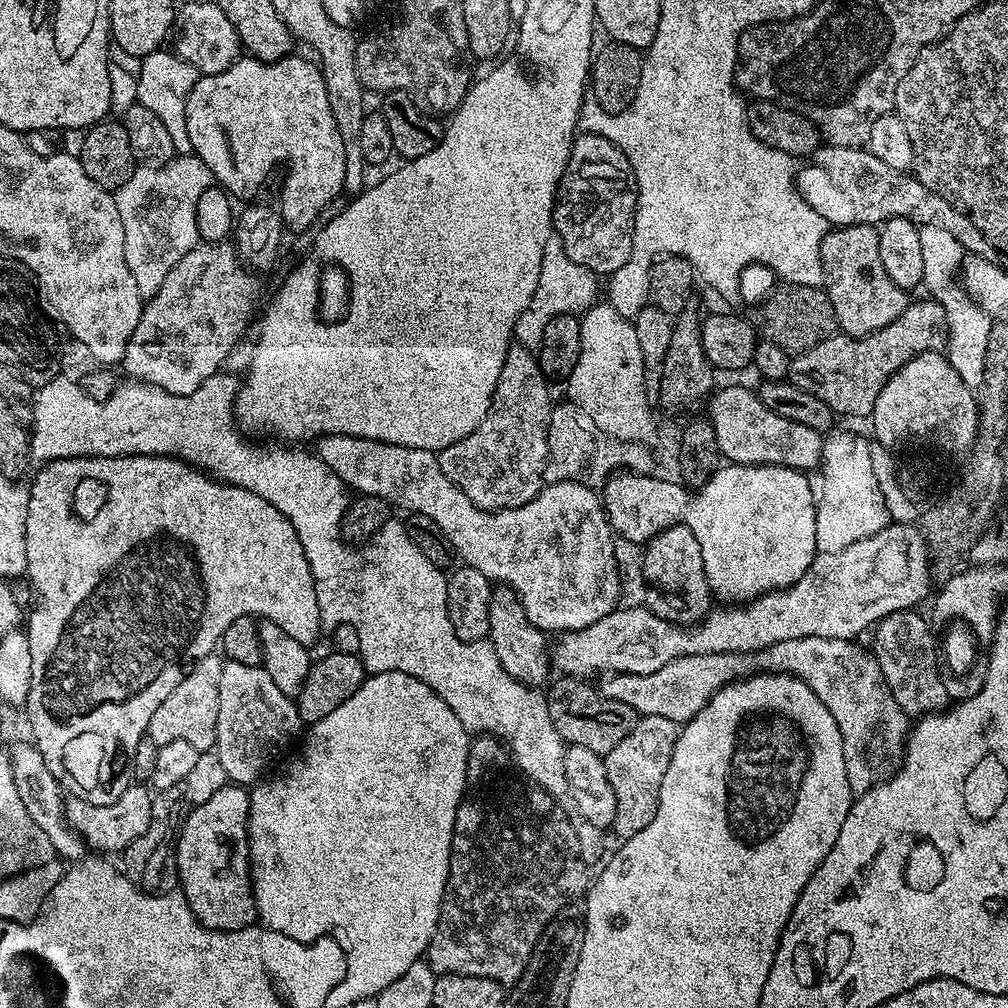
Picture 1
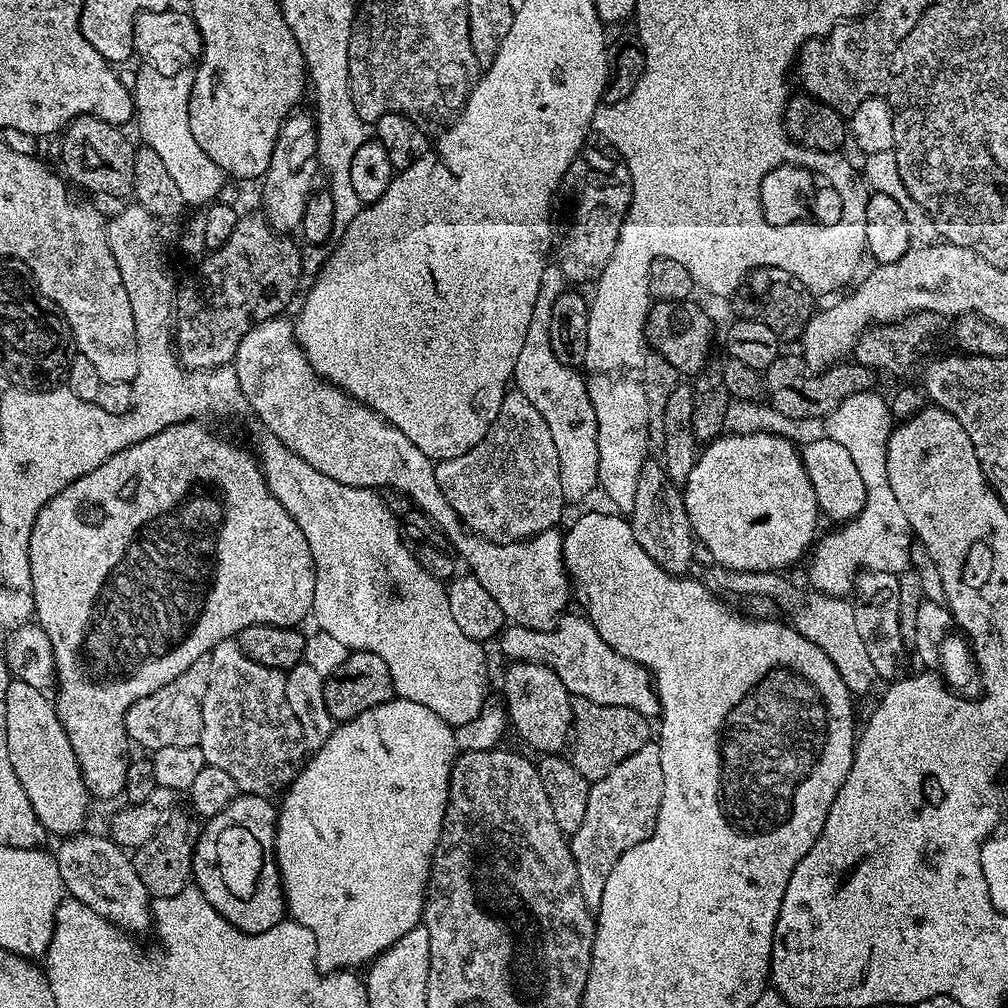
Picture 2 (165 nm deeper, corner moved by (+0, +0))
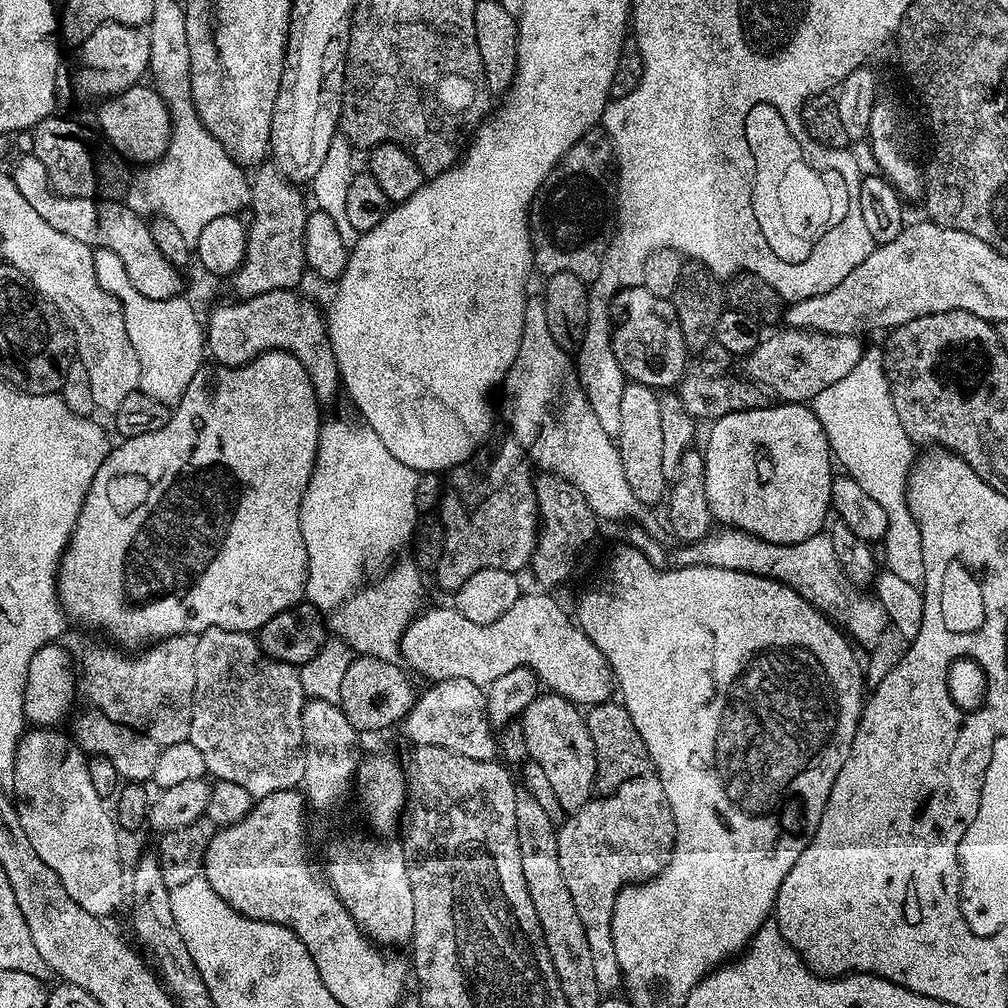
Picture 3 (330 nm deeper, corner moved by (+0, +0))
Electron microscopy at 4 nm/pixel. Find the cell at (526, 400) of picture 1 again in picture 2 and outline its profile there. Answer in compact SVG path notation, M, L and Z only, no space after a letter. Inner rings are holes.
M515 390L504 393L498 418L494 418L482 442L466 450L466 454L458 454L458 458L439 461L436 464L436 477L446 502L454 506L461 524L494 544L528 540L539 532L556 528L566 507L560 481L558 449L554 446L554 438L550 438L550 426L546 426L546 418L538 414L535 406L530 406L530 398Z

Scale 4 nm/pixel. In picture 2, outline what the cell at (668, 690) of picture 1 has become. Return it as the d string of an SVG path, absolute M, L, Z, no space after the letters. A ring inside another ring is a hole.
M583 615L567 616L549 629L505 627L498 637L498 645L509 656L509 661L529 660L531 664L547 664L558 678L562 678L562 686L566 686L572 696L581 696L602 706L626 706L649 718L659 717L660 699L656 696L648 669L610 650L610 646L602 642L602 634L598 634Z

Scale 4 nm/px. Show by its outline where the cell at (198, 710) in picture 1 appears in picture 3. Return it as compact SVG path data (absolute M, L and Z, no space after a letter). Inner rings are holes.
M187 632L177 636L168 636L165 640L155 641L151 646L145 647L141 656L124 657L115 647L88 648L84 652L84 676L82 672L82 692L88 695L93 709L99 710L119 724L126 724L138 732L145 732L154 742L161 746L182 742L190 734L192 721L192 699L198 666L195 665L197 633Z

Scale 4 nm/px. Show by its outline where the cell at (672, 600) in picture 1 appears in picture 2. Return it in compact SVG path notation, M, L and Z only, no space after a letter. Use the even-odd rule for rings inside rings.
M649 458L638 474L638 487L634 493L634 510L630 513L630 523L638 546L662 566L671 576L685 575L692 564L692 555L698 552L694 539L692 523L684 505L684 493L664 472L664 465L659 459Z

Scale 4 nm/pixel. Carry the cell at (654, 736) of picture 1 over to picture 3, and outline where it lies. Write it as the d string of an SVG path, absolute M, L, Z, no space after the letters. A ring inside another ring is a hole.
M649 774L630 778L613 792L593 795L567 819L556 834L558 867L566 878L570 898L574 898L574 910L582 918L586 942L590 942L594 978L598 978L602 990L616 990L621 987L622 977L612 941L614 902L627 884L650 880L667 866L676 844L674 814L662 782Z

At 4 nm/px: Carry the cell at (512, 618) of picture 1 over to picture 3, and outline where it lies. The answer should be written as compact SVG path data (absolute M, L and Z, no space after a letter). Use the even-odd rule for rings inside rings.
M548 690L526 706L518 720L525 731L531 763L542 766L546 779L565 813L577 812L594 795L596 751L585 713L565 696Z

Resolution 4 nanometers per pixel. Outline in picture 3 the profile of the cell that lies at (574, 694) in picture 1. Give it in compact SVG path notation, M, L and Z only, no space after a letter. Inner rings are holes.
M612 703L591 705L586 712L590 738L594 742L594 750L596 751L596 783L594 788L600 794L618 790L618 786L622 786L622 782L635 776L647 776L653 771L652 759L648 757L648 751L638 734L638 730L634 730L634 722L630 718L630 714L624 708L623 703Z

